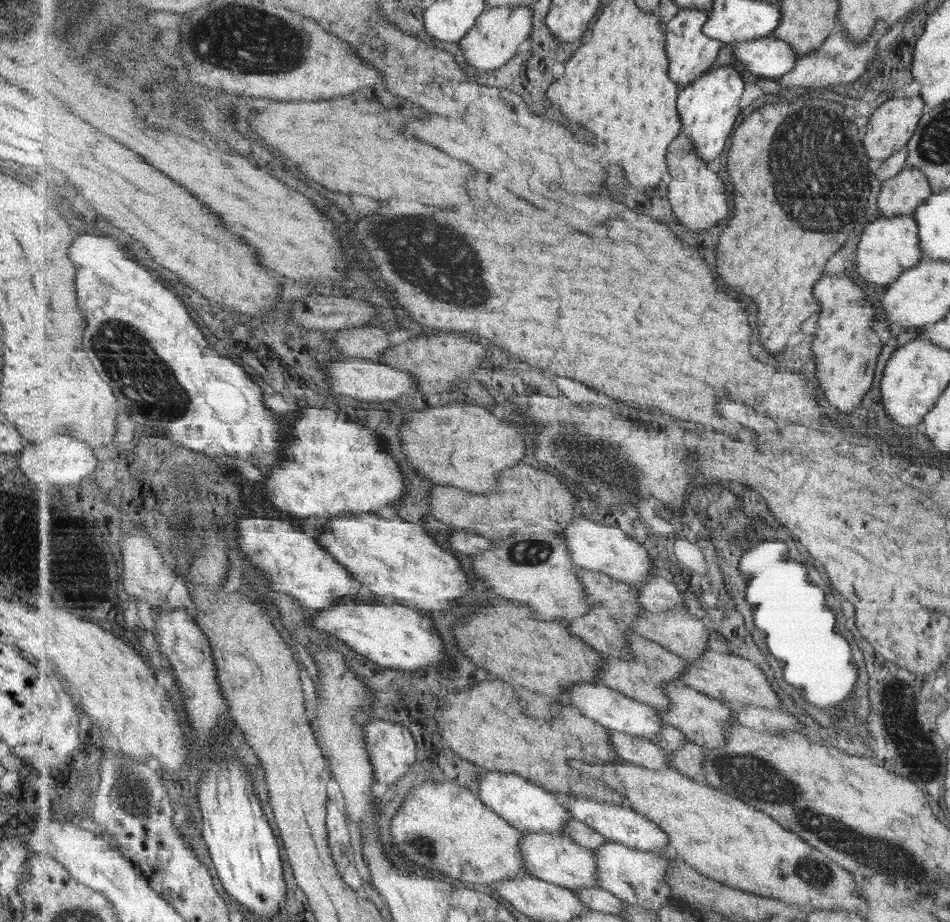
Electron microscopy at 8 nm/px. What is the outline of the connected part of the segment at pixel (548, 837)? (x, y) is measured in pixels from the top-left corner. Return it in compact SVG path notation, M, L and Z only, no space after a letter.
M523 833L521 852L523 852L528 872L534 877L572 891L581 887L599 887L597 884L599 864L597 864L595 850L577 844L567 834Z

